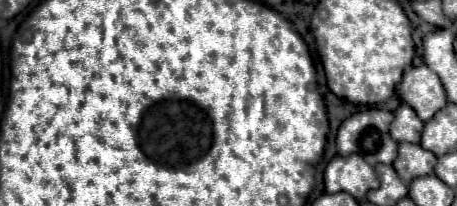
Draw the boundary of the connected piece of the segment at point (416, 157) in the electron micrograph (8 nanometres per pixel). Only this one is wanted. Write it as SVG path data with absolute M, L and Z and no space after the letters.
M401 142L399 144L399 154L397 154L395 162L393 162L393 168L397 170L399 178L409 184L413 178L431 174L435 164L437 164L435 154L429 154L419 144Z

